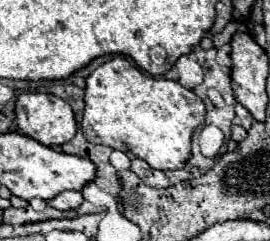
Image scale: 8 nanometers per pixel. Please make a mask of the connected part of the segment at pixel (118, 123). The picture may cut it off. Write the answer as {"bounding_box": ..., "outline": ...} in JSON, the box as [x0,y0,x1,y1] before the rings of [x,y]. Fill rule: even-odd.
{"bounding_box":[81,56,205,170],"outline":[[[115,56],[109,62],[103,62],[87,76],[85,86],[85,114],[81,122],[81,130],[91,144],[103,144],[121,152],[131,152],[133,156],[145,160],[151,168],[157,170],[177,170],[183,168],[189,154],[191,154],[191,136],[193,130],[203,124],[205,120],[205,106],[201,98],[193,92],[183,88],[175,80],[153,78],[137,66],[133,66],[125,56]]]}

